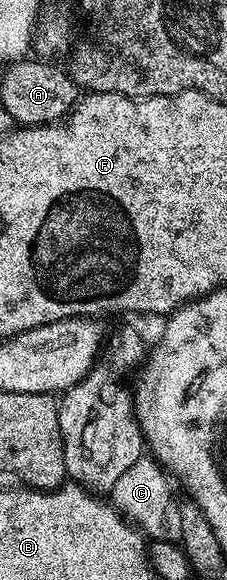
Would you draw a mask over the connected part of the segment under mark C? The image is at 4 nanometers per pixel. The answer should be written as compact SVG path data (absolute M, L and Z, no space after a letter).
M143 454L115 482L111 493L111 503L126 520L137 525L150 541L180 541L183 522L179 514L178 497L173 497L170 477L152 455Z

